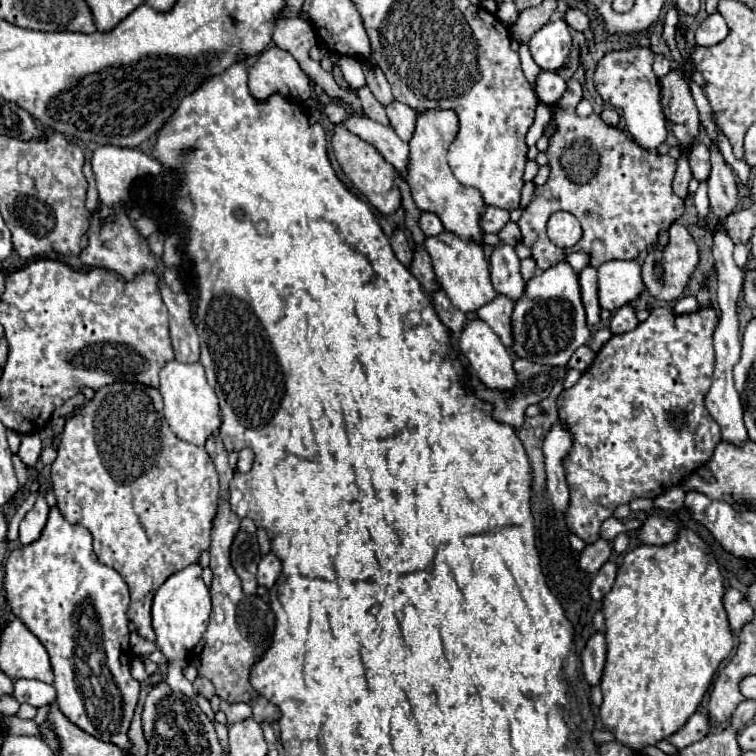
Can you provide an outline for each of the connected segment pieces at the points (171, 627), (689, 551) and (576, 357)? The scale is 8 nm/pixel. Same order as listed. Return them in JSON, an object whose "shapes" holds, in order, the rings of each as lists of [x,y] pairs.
{"shapes":[[[[192,563],[184,567],[182,571],[176,571],[174,575],[170,575],[164,581],[164,585],[156,591],[154,603],[152,603],[152,625],[156,631],[156,645],[170,659],[166,683],[170,685],[172,691],[184,693],[190,699],[196,699],[196,691],[192,683],[184,677],[182,669],[186,667],[188,651],[194,649],[194,645],[200,641],[200,637],[204,635],[208,627],[210,611],[212,611],[210,591],[206,583],[202,581],[202,567],[198,563]]],[[[660,513],[646,519],[642,529],[638,529],[638,539],[640,543],[648,545],[638,545],[626,553],[614,587],[602,601],[608,655],[600,681],[604,695],[600,719],[618,743],[634,751],[642,751],[646,745],[656,745],[658,741],[676,733],[688,721],[688,717],[702,703],[718,665],[728,657],[734,643],[722,605],[722,573],[717,561],[709,555],[704,541],[694,531],[686,527],[680,529],[678,523]]],[[[582,345],[582,347],[578,347],[578,349],[574,351],[574,355],[570,357],[568,367],[578,369],[578,371],[586,371],[586,369],[590,367],[590,363],[594,361],[594,357],[596,357],[596,353],[594,353],[588,345]]]]}

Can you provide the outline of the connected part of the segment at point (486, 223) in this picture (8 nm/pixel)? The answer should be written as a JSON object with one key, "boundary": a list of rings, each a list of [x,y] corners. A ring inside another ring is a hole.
{"boundary":[[[488,207],[480,225],[486,233],[498,233],[510,221],[510,213],[500,207]]]}

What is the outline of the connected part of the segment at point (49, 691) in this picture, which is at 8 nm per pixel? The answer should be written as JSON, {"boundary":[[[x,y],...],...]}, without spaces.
{"boundary":[[[18,679],[14,681],[14,697],[20,703],[42,707],[42,705],[56,701],[56,689],[38,679]]]}

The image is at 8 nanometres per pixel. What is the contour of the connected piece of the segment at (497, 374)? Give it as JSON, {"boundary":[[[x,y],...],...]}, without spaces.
{"boundary":[[[480,319],[476,321],[468,321],[468,325],[464,327],[460,341],[458,341],[458,351],[462,353],[462,357],[468,361],[472,373],[492,391],[512,391],[516,385],[516,371],[512,367],[512,357],[508,353],[508,349],[502,345],[502,341],[498,339],[498,335]]]}

